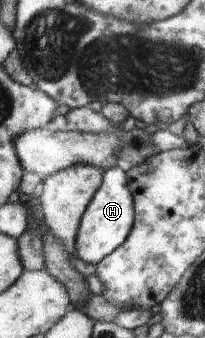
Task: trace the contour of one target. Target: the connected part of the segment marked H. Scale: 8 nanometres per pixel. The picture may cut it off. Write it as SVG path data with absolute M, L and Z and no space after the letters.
M118 164L104 170L101 186L81 218L76 235L75 255L87 264L97 265L114 252L129 236L135 220L133 196L128 188L124 166Z

